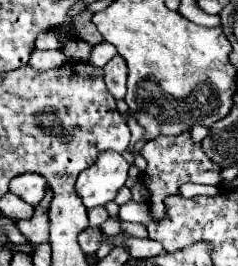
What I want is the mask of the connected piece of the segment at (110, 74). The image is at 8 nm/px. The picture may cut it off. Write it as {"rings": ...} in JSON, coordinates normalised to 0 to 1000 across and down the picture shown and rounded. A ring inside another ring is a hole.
{"rings":[[[483,207],[483,214],[433,252],[433,274],[441,274],[441,312],[450,312],[458,350],[466,350],[483,372],[517,372],[517,365],[525,365],[525,312],[534,312],[534,244],[525,244],[517,214]]]}

